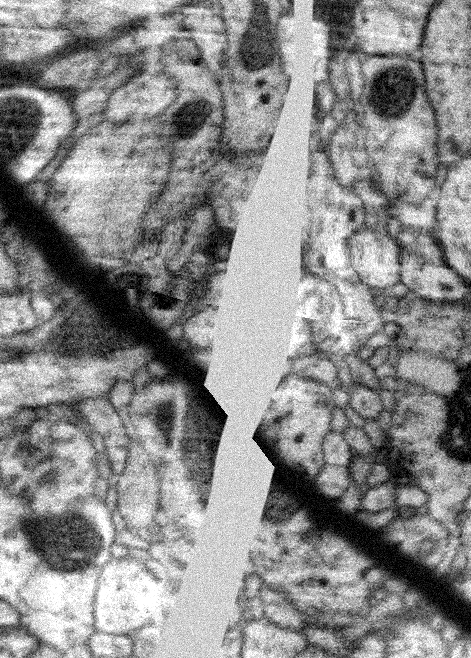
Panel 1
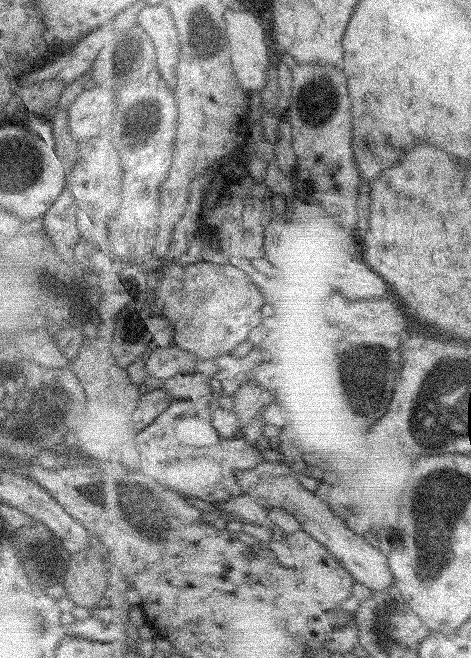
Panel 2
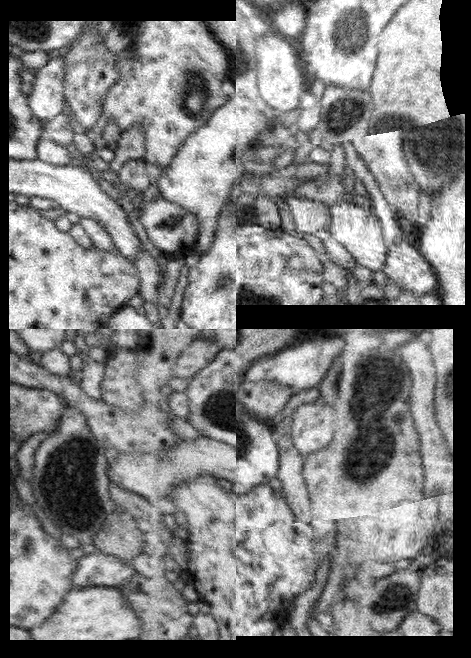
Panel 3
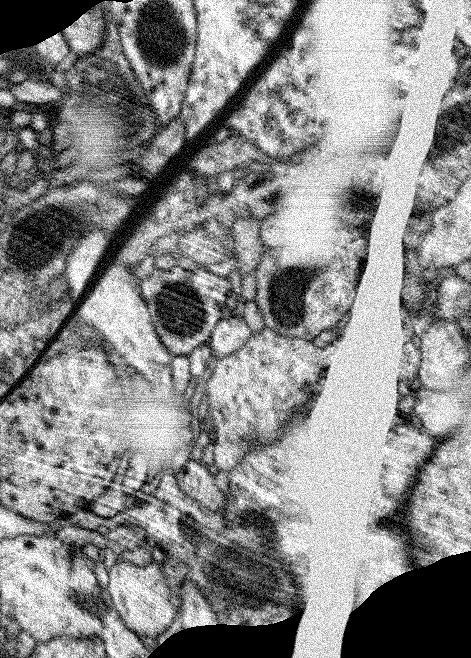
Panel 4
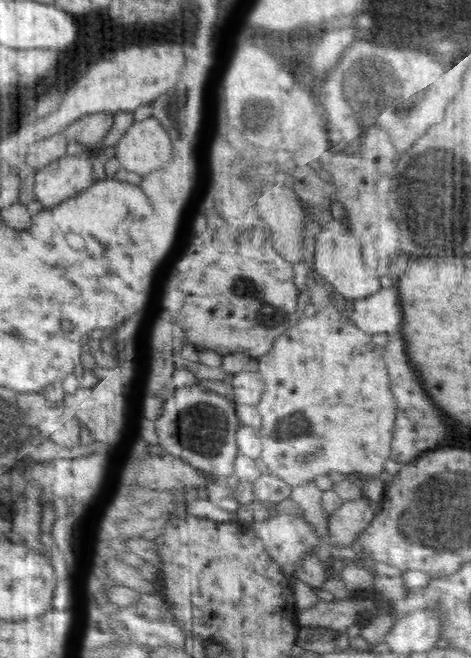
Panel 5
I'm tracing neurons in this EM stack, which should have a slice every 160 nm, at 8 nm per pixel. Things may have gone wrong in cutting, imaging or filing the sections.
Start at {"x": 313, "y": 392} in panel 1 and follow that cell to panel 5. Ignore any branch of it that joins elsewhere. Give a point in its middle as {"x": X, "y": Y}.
{"x": 201, "y": 426}

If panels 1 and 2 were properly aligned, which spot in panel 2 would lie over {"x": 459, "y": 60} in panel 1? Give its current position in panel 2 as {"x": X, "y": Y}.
{"x": 375, "y": 44}

